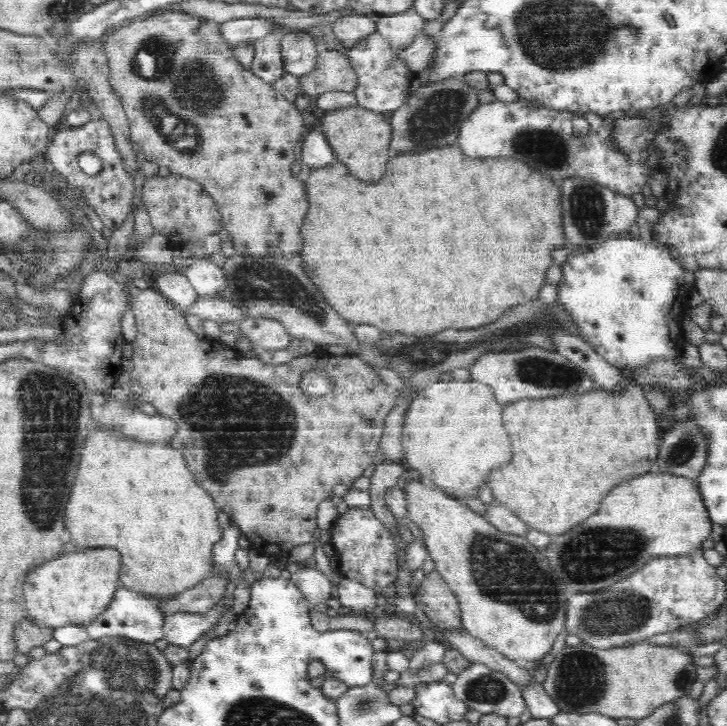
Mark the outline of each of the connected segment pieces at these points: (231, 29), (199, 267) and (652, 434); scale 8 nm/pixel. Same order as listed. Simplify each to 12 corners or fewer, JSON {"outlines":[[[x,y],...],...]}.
{"outlines":[[[236,18],[220,24],[228,47],[273,34],[271,18]],[[198,259],[183,273],[200,296],[216,297],[223,270]],[[645,391],[503,406],[489,478],[530,529],[566,534],[655,470]]]}

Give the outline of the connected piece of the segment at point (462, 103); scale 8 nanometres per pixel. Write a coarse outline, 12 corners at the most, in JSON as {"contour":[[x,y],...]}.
{"contour":[[465,80],[415,90],[390,118],[390,148],[456,143],[479,106]]}

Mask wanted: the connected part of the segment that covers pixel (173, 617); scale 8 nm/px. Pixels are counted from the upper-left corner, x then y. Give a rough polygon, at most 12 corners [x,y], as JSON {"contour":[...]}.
{"contour":[[224,600],[212,610],[164,618],[163,638],[184,648],[220,622]]}

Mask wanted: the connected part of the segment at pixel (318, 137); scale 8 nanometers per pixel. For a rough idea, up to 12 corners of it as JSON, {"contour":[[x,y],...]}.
{"contour":[[321,130],[306,133],[300,145],[302,167],[337,162]]}

